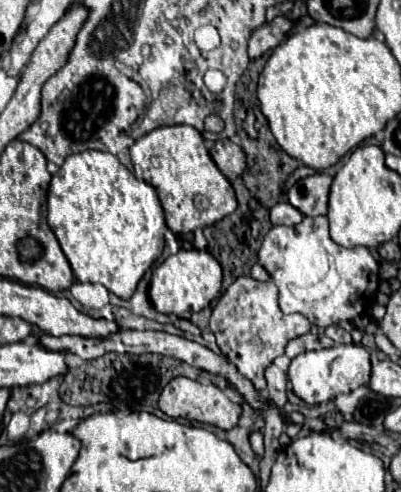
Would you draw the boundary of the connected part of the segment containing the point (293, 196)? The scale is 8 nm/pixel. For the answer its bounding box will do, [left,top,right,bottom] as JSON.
[289,174,329,216]

